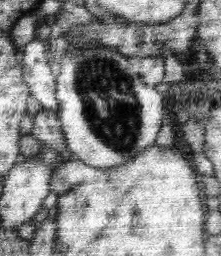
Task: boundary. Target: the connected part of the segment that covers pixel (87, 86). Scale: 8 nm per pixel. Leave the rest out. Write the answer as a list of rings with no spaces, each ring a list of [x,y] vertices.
[[[71,43],[55,57],[52,65],[56,77],[56,98],[60,101],[58,120],[66,139],[71,157],[96,166],[97,169],[116,169],[128,160],[142,153],[142,149],[156,144],[165,117],[163,95],[157,87],[143,84],[139,70],[134,68],[130,57],[124,57],[115,49],[108,49],[99,43],[73,47]]]

